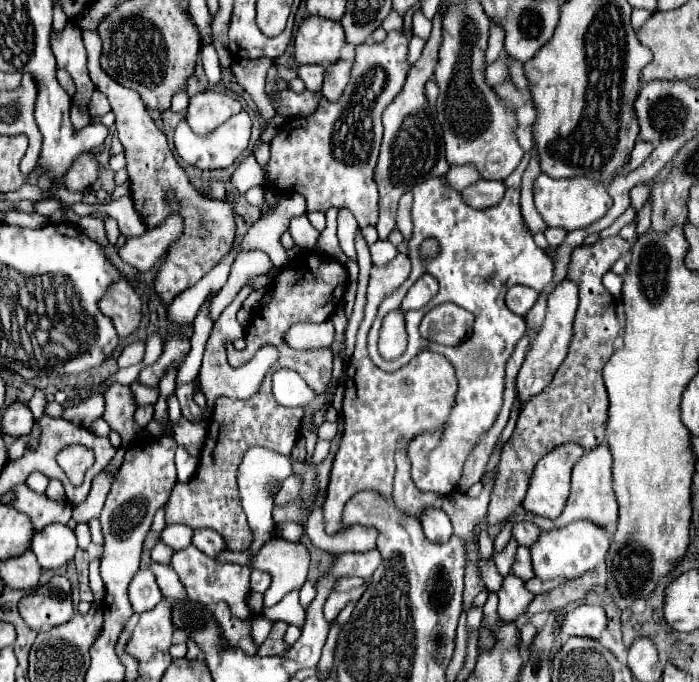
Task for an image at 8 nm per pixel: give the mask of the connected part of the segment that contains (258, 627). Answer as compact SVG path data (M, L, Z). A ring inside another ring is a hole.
M261 616L253 618L253 632L251 632L253 634L253 640L257 644L261 644L269 636L271 626L273 626L273 620L267 620L267 618L261 618Z

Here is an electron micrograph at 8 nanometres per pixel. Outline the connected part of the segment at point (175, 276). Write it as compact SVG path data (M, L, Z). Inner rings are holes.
M83 30L81 36L83 36L85 50L87 50L87 66L89 66L91 80L95 88L101 90L109 98L111 108L117 116L115 128L117 128L119 142L125 148L125 158L127 158L125 170L129 174L131 190L133 190L131 198L133 198L133 204L139 216L143 218L143 224L147 228L155 228L157 224L161 224L161 220L165 220L165 216L171 216L173 212L177 212L185 224L185 232L181 240L175 240L173 244L169 244L165 262L157 268L157 274L155 274L155 292L159 300L165 306L169 306L179 292L197 284L199 278L203 278L213 266L221 262L223 256L227 256L233 250L235 206L233 202L227 202L227 200L205 198L201 192L197 192L191 186L183 168L177 164L165 134L151 120L141 96L117 84L103 72L100 65L101 38L99 34L95 30ZM169 192L173 194L173 202L167 200Z

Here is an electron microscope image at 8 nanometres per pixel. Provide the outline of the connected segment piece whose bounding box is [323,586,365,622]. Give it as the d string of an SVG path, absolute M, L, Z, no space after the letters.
M361 586L361 588L353 588L351 592L331 592L331 594L327 596L325 604L323 604L325 620L327 620L327 622L333 622L333 620L337 618L337 614L341 612L341 608L343 608L349 600L357 602L357 600L363 596L363 592L365 592L363 586Z

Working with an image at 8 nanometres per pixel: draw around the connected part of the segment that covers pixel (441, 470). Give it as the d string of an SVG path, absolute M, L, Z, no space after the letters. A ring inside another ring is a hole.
M431 178L413 188L413 236L409 240L409 258L411 258L411 276L407 282L389 298L383 300L379 314L375 318L368 334L367 348L371 360L386 372L394 372L409 363L421 350L435 350L449 358L457 372L459 388L457 402L451 408L449 420L441 432L425 432L417 436L409 444L409 460L411 460L411 478L415 486L423 492L435 492L439 496L451 494L461 478L463 462L469 456L471 448L479 440L479 436L493 426L497 414L503 404L503 384L505 384L505 364L515 350L515 344L525 332L525 320L517 314L511 314L505 306L505 294L511 286L523 284L535 290L541 290L551 282L553 276L553 260L545 256L533 242L533 236L527 232L521 208L519 208L519 190L509 188L503 200L497 206L487 210L475 210L461 200L461 194L455 192L447 180ZM435 238L439 244L439 252L435 258L423 260L419 254L419 246L423 240ZM421 274L431 274L439 282L439 292L427 306L419 310L407 310L403 314L405 326L409 330L407 350L394 361L387 361L377 348L379 330L383 318L391 310L401 308L401 300L407 290L419 280ZM441 302L457 302L465 306L475 317L471 335L459 346L441 346L429 340L423 340L419 334L421 316L427 310Z

